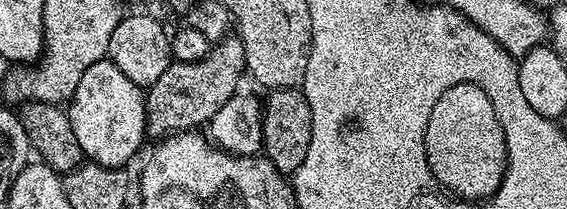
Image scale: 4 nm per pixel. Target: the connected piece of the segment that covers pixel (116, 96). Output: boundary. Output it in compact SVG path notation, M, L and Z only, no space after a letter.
M99 61L86 70L86 75L78 79L71 101L67 102L66 112L70 127L89 162L110 169L127 166L127 161L146 141L148 116L144 110L145 100L145 90L130 83L112 61Z

